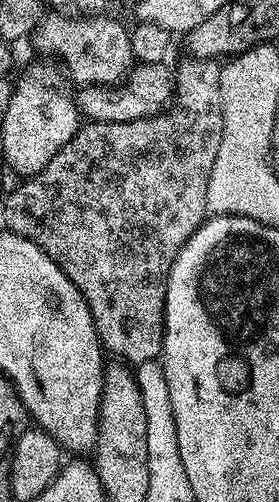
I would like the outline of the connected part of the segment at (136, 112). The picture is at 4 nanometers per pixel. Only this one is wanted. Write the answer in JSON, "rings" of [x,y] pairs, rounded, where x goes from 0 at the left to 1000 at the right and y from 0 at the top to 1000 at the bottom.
{"rings":[[[588,124],[477,129],[437,167],[394,171],[287,171],[265,187],[265,201],[287,213],[290,229],[337,243],[462,243],[552,235],[602,217],[624,195],[624,147],[599,139]]]}

